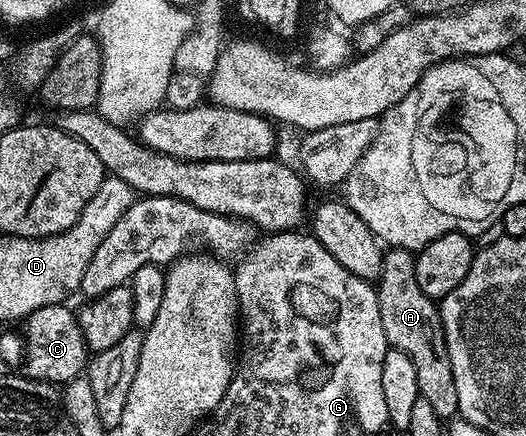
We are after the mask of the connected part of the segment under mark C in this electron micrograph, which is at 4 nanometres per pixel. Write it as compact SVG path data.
M66 303L41 306L26 317L27 357L23 360L22 371L30 380L60 386L84 375L89 364L89 349L83 341L76 313L67 307Z

